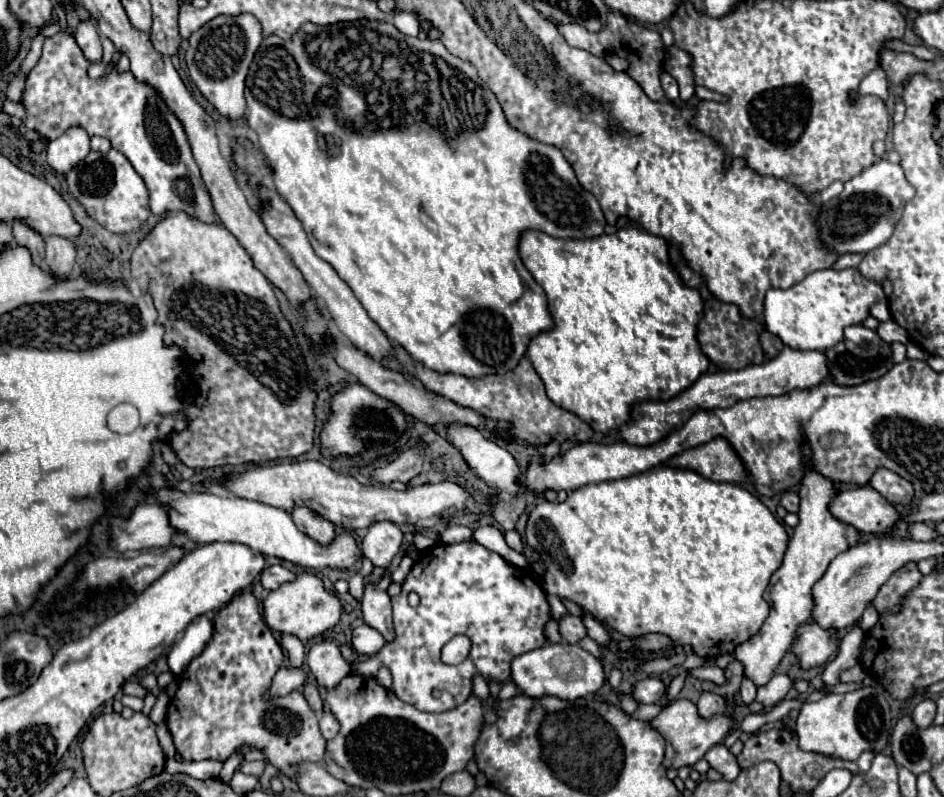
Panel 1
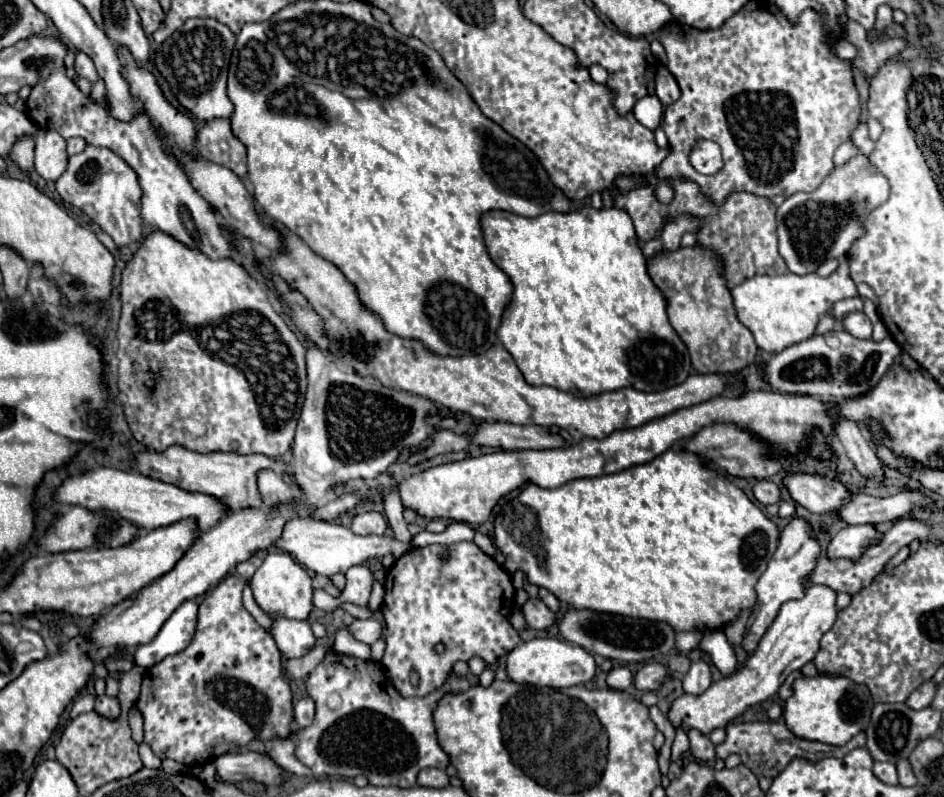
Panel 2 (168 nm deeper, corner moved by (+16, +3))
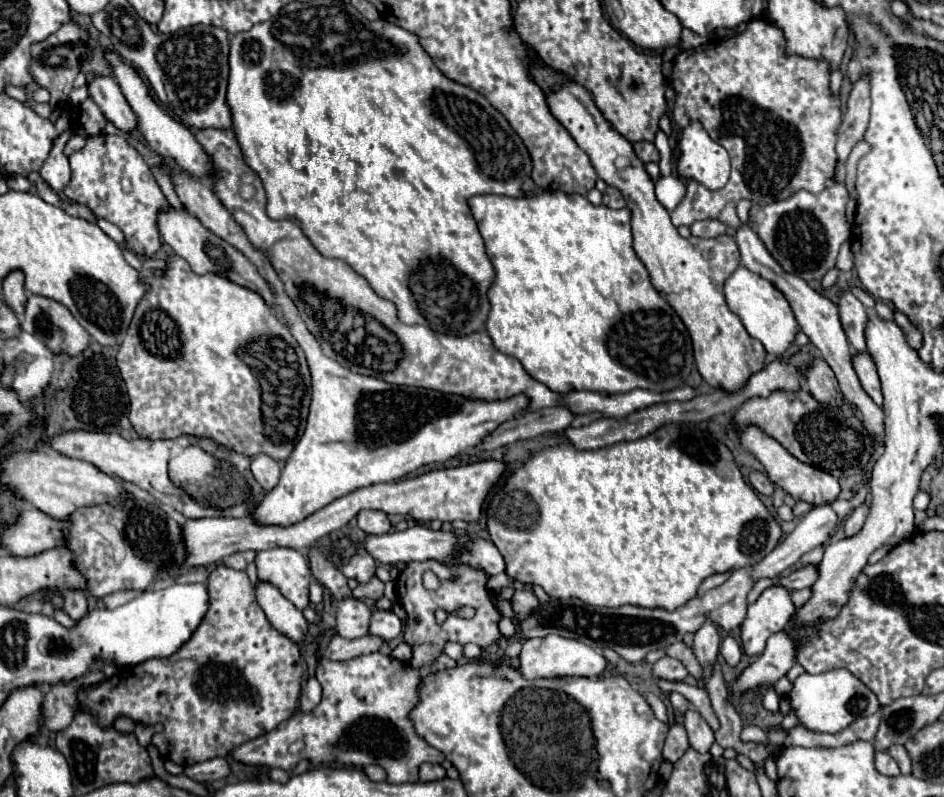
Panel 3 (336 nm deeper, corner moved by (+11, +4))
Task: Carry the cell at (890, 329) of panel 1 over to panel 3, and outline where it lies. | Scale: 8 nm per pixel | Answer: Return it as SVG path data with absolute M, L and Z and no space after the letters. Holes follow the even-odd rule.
M851 292L843 294L837 306L839 306L839 318L849 344L855 350L865 352L865 320L869 320L867 308Z

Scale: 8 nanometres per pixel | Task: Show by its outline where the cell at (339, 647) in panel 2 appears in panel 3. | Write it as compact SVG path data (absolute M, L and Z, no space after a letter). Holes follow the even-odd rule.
M357 598L333 600L337 610L337 634L347 640L357 640L367 634L371 610Z

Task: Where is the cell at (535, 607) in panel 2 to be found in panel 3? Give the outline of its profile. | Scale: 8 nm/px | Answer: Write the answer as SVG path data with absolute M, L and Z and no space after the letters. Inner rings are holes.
M517 590L515 596L511 598L511 604L513 604L513 610L523 616L529 616L529 612L533 612L533 608L539 608L537 596L533 592L525 592L525 590Z

